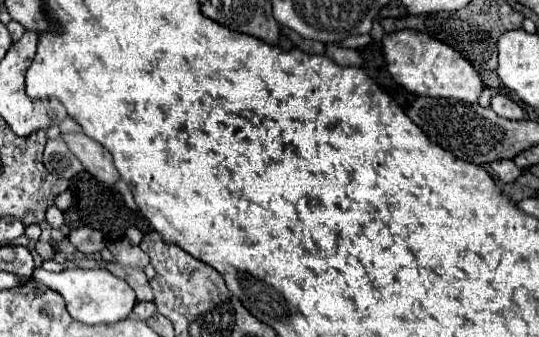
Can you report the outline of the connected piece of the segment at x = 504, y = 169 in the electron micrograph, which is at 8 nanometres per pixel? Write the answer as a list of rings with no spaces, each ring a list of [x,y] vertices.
[[[495,160],[491,168],[499,176],[501,182],[515,182],[523,174],[523,170],[519,170],[513,160]]]

